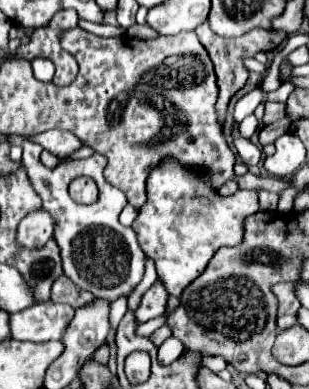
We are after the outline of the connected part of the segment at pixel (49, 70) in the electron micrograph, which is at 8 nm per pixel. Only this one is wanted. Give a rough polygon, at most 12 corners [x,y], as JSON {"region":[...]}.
{"region":[[33,60],[33,76],[41,82],[51,82],[53,62]]}

